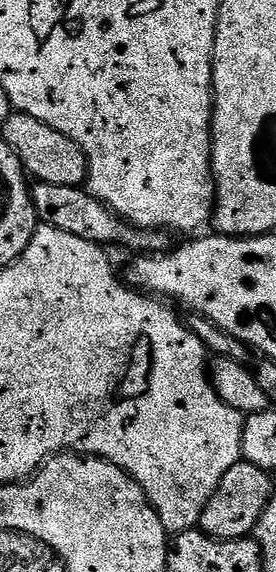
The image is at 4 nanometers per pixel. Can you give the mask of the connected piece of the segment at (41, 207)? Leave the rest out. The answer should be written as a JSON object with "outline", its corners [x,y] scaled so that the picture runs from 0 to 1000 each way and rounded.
{"outline":[[[130,318],[112,327],[116,355],[130,365],[130,379],[156,393],[214,404],[254,406],[304,421],[388,432],[388,423],[438,423],[464,437],[493,437],[511,446],[591,444],[612,435],[612,411],[587,402],[514,402],[475,392],[453,392],[409,374],[377,355],[359,353],[315,330],[225,322],[167,322]]]}

